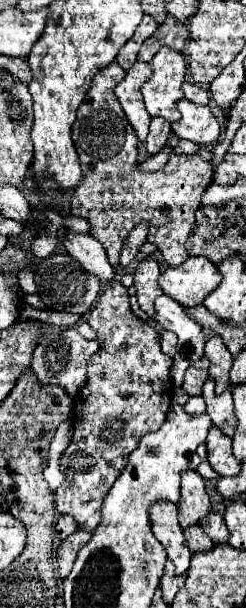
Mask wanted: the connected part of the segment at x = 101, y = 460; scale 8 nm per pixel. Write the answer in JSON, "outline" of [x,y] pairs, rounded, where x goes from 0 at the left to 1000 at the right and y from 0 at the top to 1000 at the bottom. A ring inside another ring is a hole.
{"outline":[[[488,461],[439,464],[358,533],[415,549],[407,576],[366,589],[358,628],[301,655],[301,720],[244,763],[285,796],[228,806],[228,836],[244,845],[301,849],[333,872],[382,875],[407,862],[415,826],[504,773],[520,747],[593,711],[667,697],[691,668],[699,589],[650,576],[634,543],[537,516],[520,480]]]}

